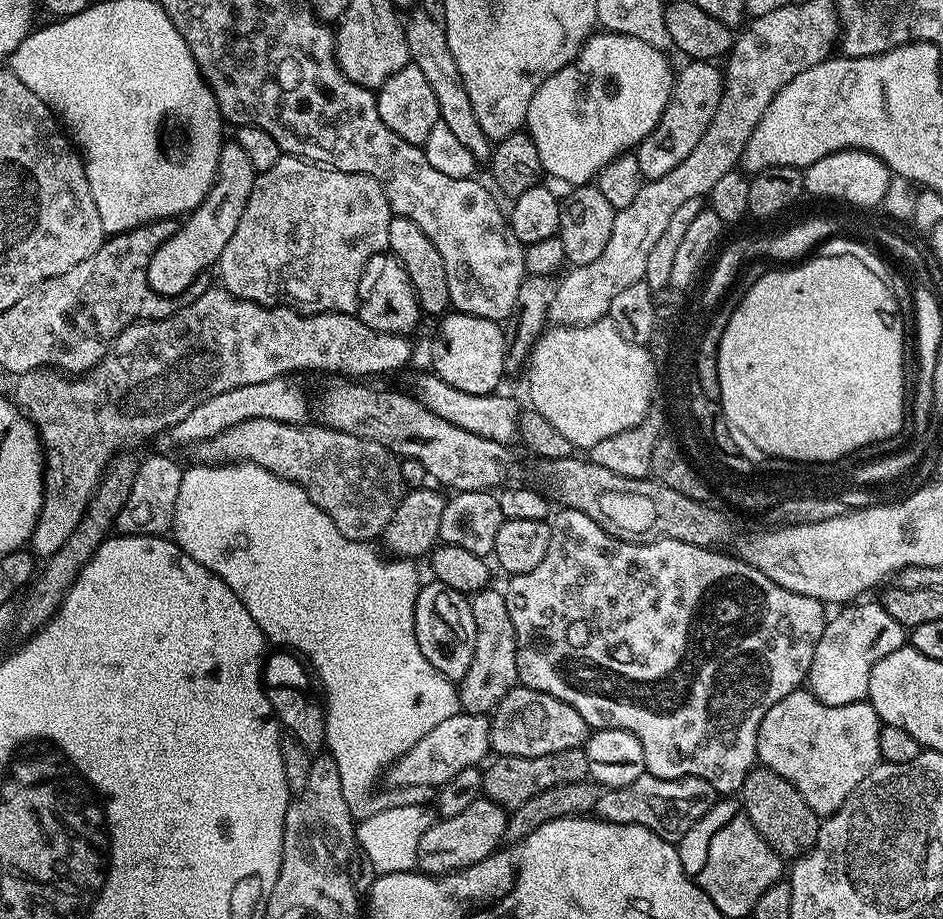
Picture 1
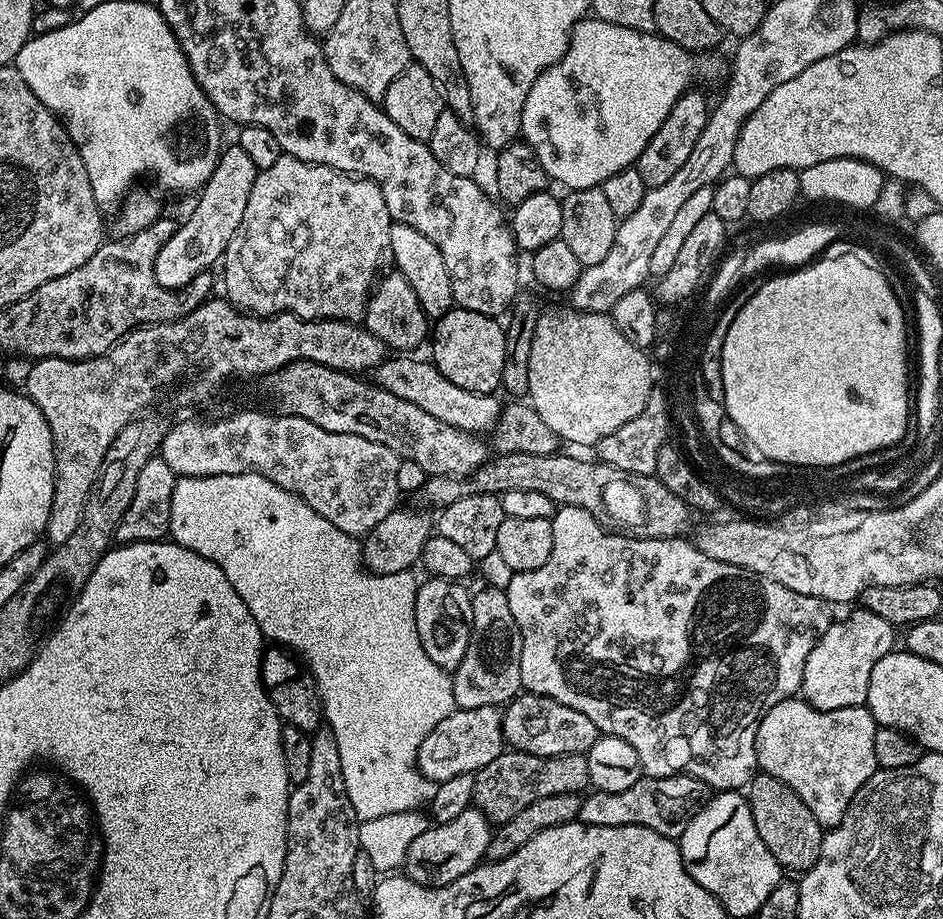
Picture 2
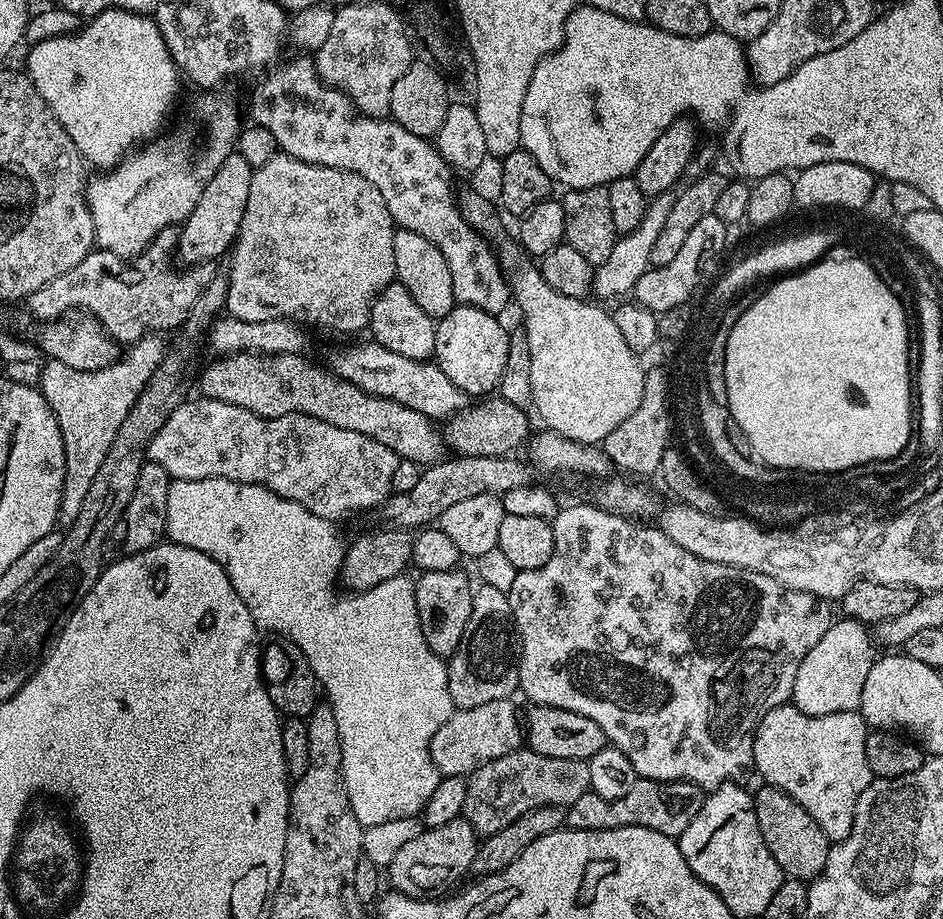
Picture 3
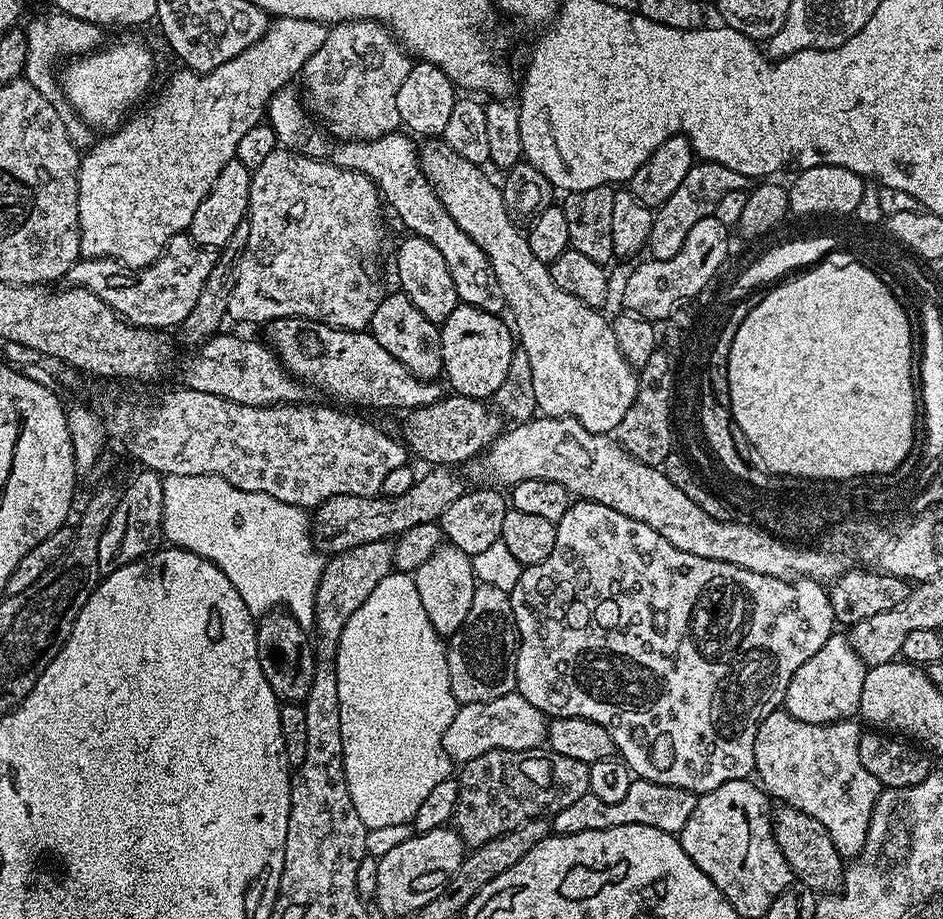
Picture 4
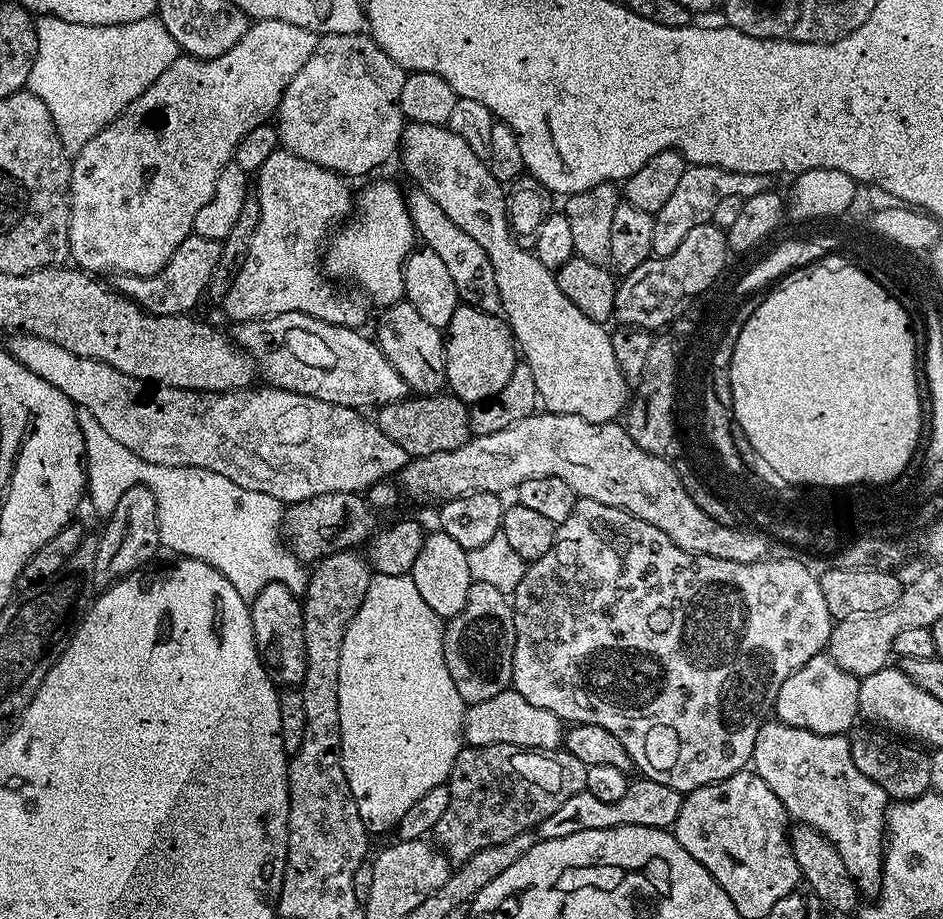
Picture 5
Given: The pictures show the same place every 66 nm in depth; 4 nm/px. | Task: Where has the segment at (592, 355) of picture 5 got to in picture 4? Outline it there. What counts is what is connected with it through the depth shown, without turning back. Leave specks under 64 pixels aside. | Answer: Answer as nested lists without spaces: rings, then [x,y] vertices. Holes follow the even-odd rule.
[[[440,138],[425,139],[419,145],[418,155],[420,169],[434,186],[450,218],[454,218],[460,229],[466,230],[466,234],[478,242],[482,254],[486,254],[486,258],[490,258],[490,266],[494,266],[494,278],[498,278],[498,290],[502,290],[504,307],[509,313],[513,312],[511,323],[519,347],[524,348],[530,358],[537,409],[546,416],[565,416],[574,420],[574,414],[586,414],[586,406],[594,406],[594,384],[610,384],[610,380],[637,380],[637,373],[626,362],[626,358],[622,358],[622,350],[618,350],[618,338],[614,338],[609,317],[604,317],[603,311],[586,306],[586,302],[566,294],[566,290],[562,290],[562,286],[550,278],[548,265],[534,258],[527,235],[521,229],[519,232],[512,221],[509,201],[508,204],[504,201],[503,194],[484,173],[485,169],[474,162],[466,162],[462,154],[450,150],[450,146]]]

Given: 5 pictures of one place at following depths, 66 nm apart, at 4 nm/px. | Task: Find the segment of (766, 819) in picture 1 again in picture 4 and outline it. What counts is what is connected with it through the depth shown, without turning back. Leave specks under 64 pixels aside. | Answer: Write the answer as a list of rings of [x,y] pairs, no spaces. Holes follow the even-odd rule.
[[[780,806],[772,813],[772,833],[774,842],[778,842],[778,850],[782,850],[782,858],[792,868],[792,875],[801,884],[805,884],[811,892],[831,894],[840,891],[844,882],[845,857],[830,842],[830,834],[826,834],[826,826],[822,822],[810,818],[802,810],[794,810]]]

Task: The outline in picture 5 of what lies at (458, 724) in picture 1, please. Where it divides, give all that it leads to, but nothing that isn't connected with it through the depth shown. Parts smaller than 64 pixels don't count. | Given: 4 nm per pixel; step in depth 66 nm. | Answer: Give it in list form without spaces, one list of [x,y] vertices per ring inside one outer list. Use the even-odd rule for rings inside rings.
[[[514,690],[494,694],[486,702],[471,705],[464,714],[463,739],[471,747],[513,744],[519,748],[534,748],[542,752],[559,749],[566,735],[565,721],[559,720],[550,710],[534,706]]]

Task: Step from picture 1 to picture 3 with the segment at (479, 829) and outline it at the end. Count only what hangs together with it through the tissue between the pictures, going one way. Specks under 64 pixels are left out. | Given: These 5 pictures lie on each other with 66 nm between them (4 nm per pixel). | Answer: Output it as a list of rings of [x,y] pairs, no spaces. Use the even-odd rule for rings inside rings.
[[[463,818],[452,820],[446,826],[424,828],[418,838],[406,842],[394,854],[392,861],[386,865],[386,876],[392,879],[391,887],[395,891],[406,894],[410,898],[432,896],[435,892],[447,893],[455,880],[469,875],[472,863],[476,857],[478,837],[470,826],[470,822]]]

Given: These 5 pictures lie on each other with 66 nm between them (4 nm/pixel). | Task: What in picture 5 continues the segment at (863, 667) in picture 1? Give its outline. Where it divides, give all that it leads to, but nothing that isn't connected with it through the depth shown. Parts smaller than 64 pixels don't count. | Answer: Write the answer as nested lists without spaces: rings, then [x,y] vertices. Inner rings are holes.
[[[828,654],[815,656],[782,682],[782,690],[774,705],[775,719],[814,734],[842,736],[851,733],[860,716],[859,689],[860,680],[836,664]]]

